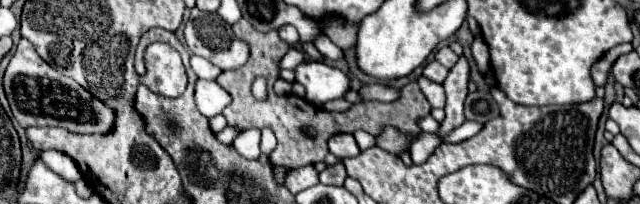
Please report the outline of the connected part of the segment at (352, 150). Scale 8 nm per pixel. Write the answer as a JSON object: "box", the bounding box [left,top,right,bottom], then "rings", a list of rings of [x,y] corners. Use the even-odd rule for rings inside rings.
{"box":[328,133,360,159],"rings":[[[336,133],[328,139],[328,149],[330,153],[334,153],[338,159],[346,159],[346,157],[356,157],[360,155],[360,149],[354,141],[352,135],[348,133]]]}

